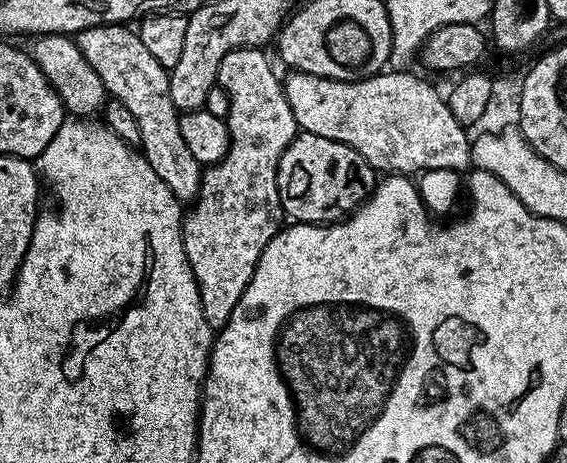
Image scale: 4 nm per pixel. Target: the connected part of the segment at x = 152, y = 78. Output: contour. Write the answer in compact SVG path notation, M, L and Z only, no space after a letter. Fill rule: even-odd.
M125 24L89 27L78 33L75 41L87 64L91 64L99 80L103 80L106 95L110 99L118 98L122 108L133 117L137 125L136 141L147 164L155 168L159 180L171 188L179 203L192 203L201 187L203 167L187 149L183 135L179 133L181 114L171 100L169 71L159 64L159 60L155 60L155 56L151 56L151 52L147 52L136 29L129 27L128 30Z

